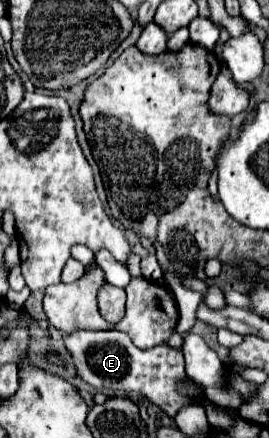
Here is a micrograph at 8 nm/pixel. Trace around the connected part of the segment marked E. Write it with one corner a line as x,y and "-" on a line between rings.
77,331
65,337
65,347
71,351
77,373
83,381
87,381
93,387
105,387
105,389
125,389
125,391
141,391
151,403
159,405
169,417
175,417
175,413
185,405
191,403
185,395
177,393
175,383
177,379
185,377
185,361
183,353
169,349
165,345
153,347
153,349
137,349
129,337
121,331

